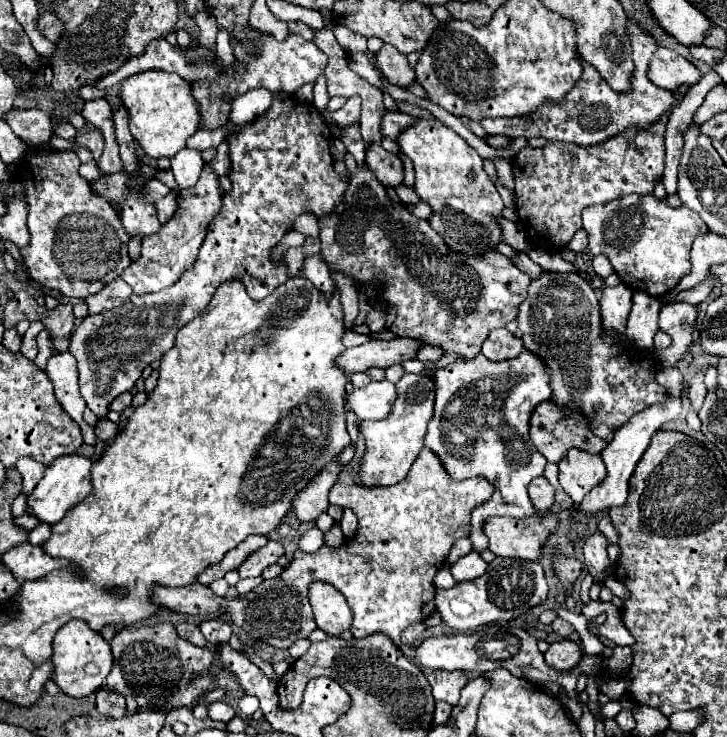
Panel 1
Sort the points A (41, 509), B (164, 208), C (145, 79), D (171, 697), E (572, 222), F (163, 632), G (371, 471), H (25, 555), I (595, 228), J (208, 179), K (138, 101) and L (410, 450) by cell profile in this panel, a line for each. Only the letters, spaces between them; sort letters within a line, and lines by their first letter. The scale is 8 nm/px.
A
B
C K
D F
E
G L
H
I
J

